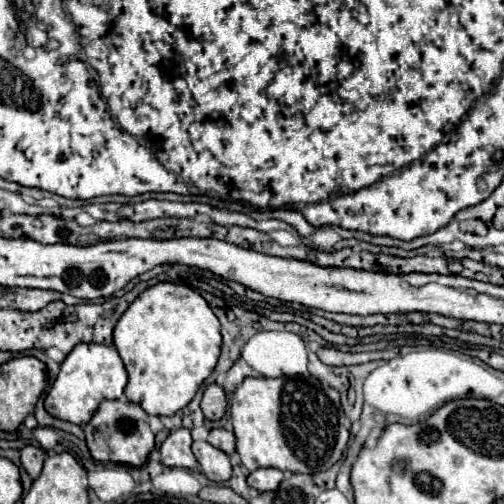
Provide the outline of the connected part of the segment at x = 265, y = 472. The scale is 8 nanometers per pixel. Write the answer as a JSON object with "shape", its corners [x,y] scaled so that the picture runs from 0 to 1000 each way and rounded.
{"shape":[[[518,929],[518,933],[506,933],[490,944],[490,960],[498,968],[506,968],[510,976],[550,972],[558,952],[562,952],[562,937],[550,929]]]}

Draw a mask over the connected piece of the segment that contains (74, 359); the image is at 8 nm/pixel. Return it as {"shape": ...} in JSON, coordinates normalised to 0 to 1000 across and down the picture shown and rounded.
{"shape":[[[161,679],[125,714],[113,754],[105,758],[101,774],[89,786],[89,813],[117,833],[141,841],[173,841],[192,817],[200,794],[208,790],[244,794],[248,766],[252,766],[252,738],[236,698],[224,687]]]}

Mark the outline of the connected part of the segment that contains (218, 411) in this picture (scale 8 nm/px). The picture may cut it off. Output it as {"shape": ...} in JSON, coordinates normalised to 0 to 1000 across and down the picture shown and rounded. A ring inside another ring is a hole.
{"shape":[[[415,762],[403,778],[403,794],[399,794],[399,813],[407,821],[411,833],[438,833],[438,825],[450,813],[450,794],[446,794],[446,778],[438,766],[431,762]]]}

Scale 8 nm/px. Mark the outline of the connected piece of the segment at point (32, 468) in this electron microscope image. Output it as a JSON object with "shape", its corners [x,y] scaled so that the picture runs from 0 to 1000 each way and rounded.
{"shape":[[[50,885],[50,889],[42,893],[42,921],[46,921],[46,929],[54,933],[54,940],[58,940],[65,952],[81,940],[85,917],[89,917],[89,893],[85,893],[85,889]]]}

